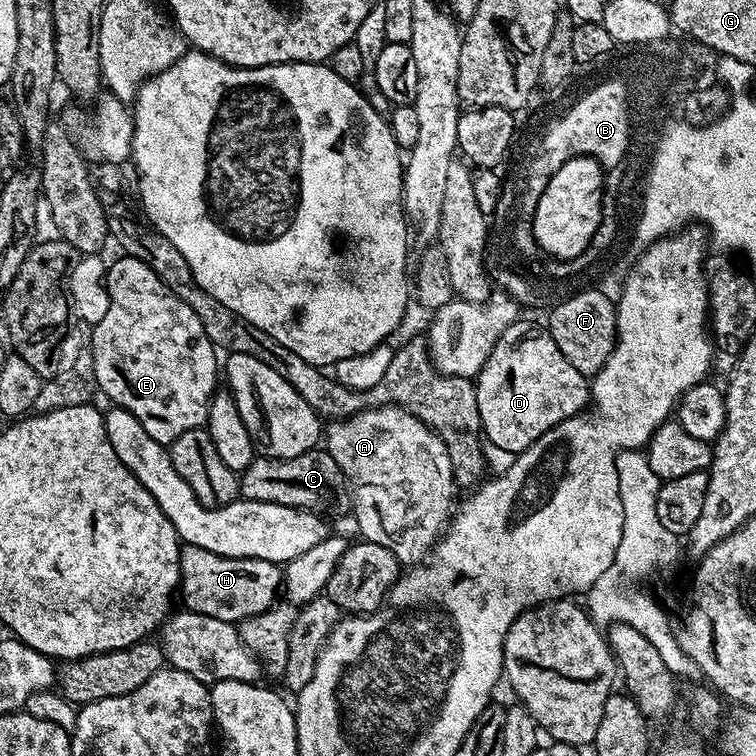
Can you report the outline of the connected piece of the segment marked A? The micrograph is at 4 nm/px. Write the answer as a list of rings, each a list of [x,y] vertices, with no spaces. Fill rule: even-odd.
[[[386,404],[382,408],[367,408],[339,422],[329,423],[326,428],[326,450],[330,458],[338,462],[338,470],[342,470],[350,496],[352,492],[352,500],[356,503],[352,512],[360,527],[359,535],[378,546],[386,546],[386,550],[390,550],[401,565],[416,566],[427,560],[454,508],[452,463],[448,448],[439,434],[426,427],[406,408]]]

